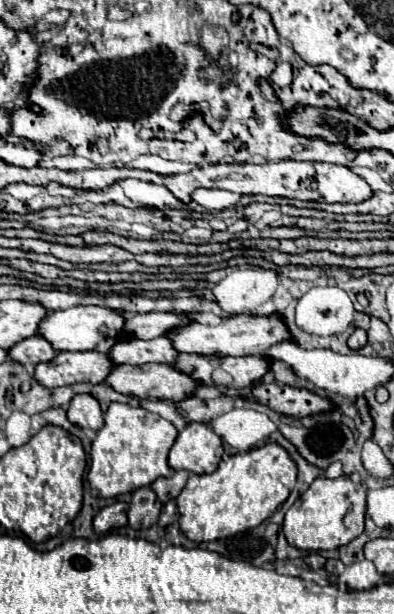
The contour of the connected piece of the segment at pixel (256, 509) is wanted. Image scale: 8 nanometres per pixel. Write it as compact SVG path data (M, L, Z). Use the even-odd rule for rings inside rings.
M267 443L237 455L223 455L215 473L191 475L177 497L181 531L191 541L215 541L253 529L285 503L295 481L297 465L277 443Z

